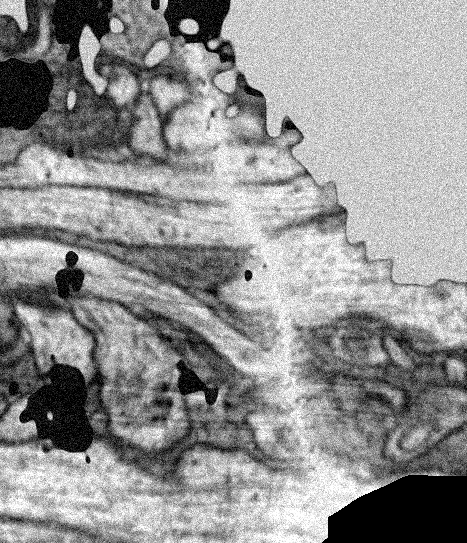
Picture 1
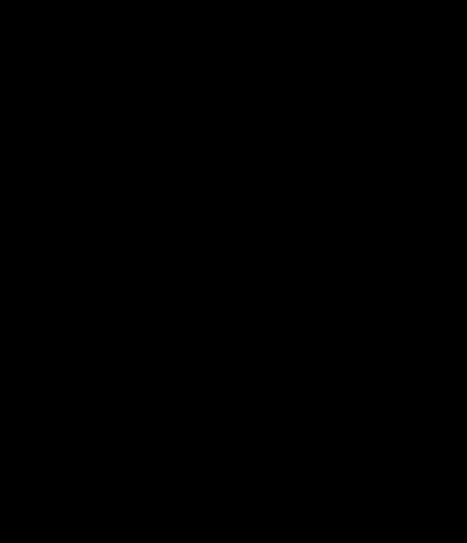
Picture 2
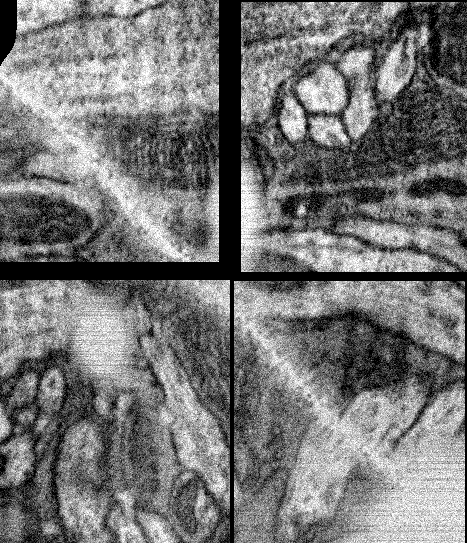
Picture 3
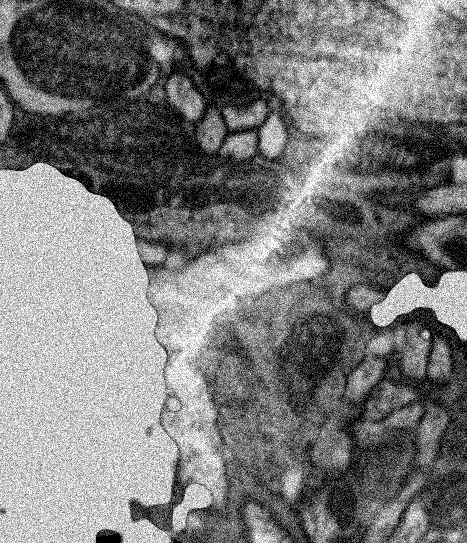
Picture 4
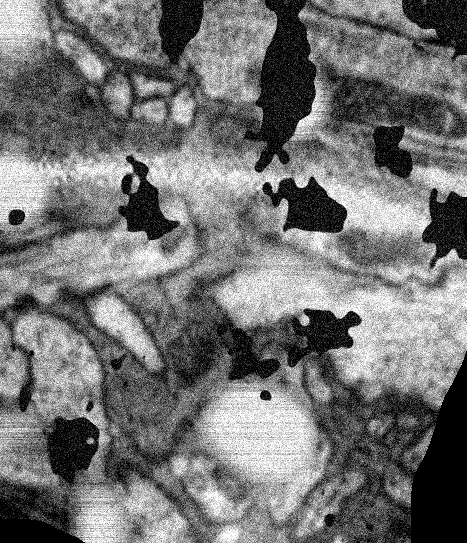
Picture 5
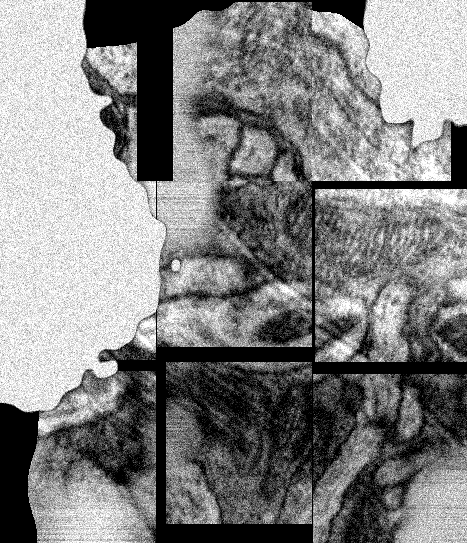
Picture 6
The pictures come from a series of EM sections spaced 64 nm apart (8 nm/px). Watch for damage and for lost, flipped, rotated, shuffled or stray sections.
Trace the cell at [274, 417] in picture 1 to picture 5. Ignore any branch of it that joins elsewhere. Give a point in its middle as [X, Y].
[224, 493]

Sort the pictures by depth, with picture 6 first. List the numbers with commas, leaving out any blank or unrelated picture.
6, 3, 4, 5, 1

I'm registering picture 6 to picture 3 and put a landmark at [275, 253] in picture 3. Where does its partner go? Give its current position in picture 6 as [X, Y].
[278, 317]

